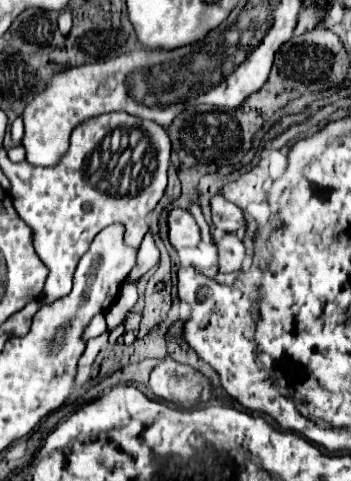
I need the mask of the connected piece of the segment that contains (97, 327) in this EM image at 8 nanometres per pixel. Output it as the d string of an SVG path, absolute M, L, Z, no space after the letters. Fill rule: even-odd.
M97 314L94 316L92 324L86 328L86 332L84 332L84 340L88 340L88 338L94 338L94 336L102 334L104 330L106 330L106 320L104 320L104 314Z

